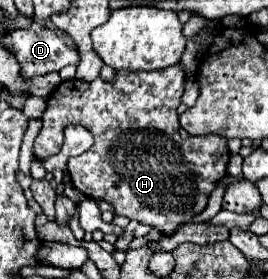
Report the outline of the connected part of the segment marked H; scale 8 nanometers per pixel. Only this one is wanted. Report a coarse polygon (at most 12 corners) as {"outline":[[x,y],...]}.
{"outline":[[184,72],[60,82],[34,142],[74,188],[172,234],[230,158],[180,126]]}

